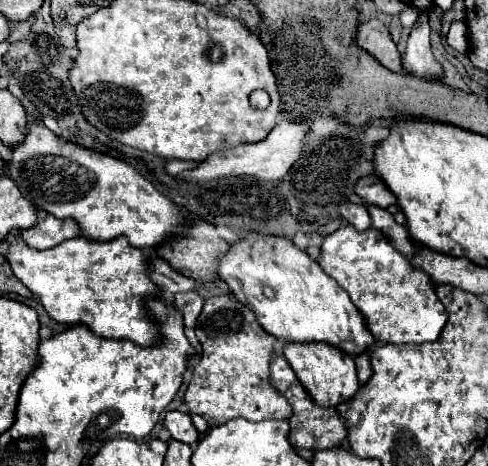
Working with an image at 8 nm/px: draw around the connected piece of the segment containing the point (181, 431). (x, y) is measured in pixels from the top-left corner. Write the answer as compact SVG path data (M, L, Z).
M173 410L173 412L167 412L165 420L163 420L165 428L171 432L171 436L179 442L185 442L189 446L195 446L197 444L197 438L199 438L199 432L197 428L193 426L193 420L187 412L181 412L181 410Z

